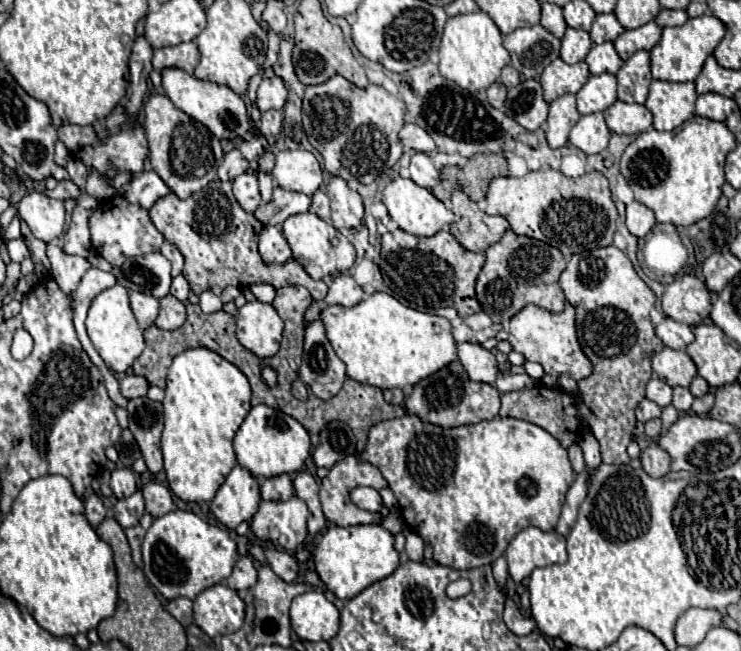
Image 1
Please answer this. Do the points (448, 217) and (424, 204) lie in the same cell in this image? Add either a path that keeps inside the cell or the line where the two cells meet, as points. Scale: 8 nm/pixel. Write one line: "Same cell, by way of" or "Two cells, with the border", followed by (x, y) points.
Same cell, by way of (436, 209)

